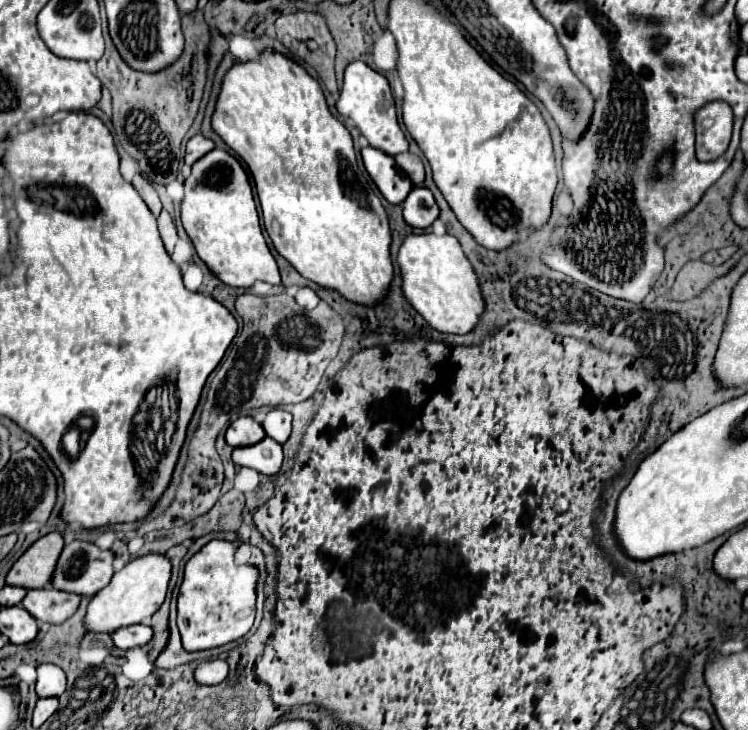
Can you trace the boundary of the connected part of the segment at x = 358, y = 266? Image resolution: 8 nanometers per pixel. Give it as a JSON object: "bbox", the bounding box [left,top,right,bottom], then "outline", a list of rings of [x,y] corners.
{"bbox":[212,48,394,306],"outline":[[[264,48],[260,58],[234,62],[224,74],[212,114],[212,128],[248,164],[256,182],[264,228],[278,254],[304,278],[334,288],[352,302],[368,306],[380,302],[394,274],[388,216],[368,180],[358,172],[352,136],[344,124],[330,114],[318,80],[292,58]]]}

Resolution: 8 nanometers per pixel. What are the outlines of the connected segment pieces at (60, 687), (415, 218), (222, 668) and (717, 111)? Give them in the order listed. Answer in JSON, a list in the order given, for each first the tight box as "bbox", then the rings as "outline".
[{"bbox":[36,664,66,698],"outline":[[[40,664],[36,670],[38,670],[38,682],[36,682],[38,698],[46,696],[60,698],[62,692],[66,690],[66,674],[54,664]]]},{"bbox":[406,188,438,228],"outline":[[[414,188],[406,202],[406,222],[414,228],[428,228],[438,218],[438,206],[428,188]]]},{"bbox":[196,660,230,686],"outline":[[[210,660],[210,662],[202,662],[198,668],[196,668],[196,680],[200,684],[208,684],[208,686],[214,686],[214,684],[222,684],[226,680],[226,676],[230,674],[230,668],[228,668],[228,662],[226,660]]]},{"bbox":[694,100,732,158],"outline":[[[724,100],[704,104],[704,108],[694,112],[694,128],[698,138],[698,158],[718,158],[728,148],[732,136],[732,108]]]}]

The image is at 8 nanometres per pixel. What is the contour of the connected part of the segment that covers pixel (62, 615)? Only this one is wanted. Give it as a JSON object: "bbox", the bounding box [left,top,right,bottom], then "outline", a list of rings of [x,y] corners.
{"bbox":[22,588,82,624],"outline":[[[48,588],[48,590],[28,590],[22,604],[36,620],[48,624],[62,624],[78,610],[80,600],[82,596],[78,594]]]}

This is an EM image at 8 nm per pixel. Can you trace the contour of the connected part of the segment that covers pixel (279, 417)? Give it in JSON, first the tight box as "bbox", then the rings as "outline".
{"bbox":[262,408,292,444],"outline":[[[276,408],[276,410],[268,412],[268,416],[262,422],[262,426],[264,426],[264,430],[266,430],[266,434],[270,438],[274,438],[276,442],[284,444],[288,440],[288,436],[290,436],[290,430],[292,430],[290,422],[292,422],[292,416],[288,412]]]}

